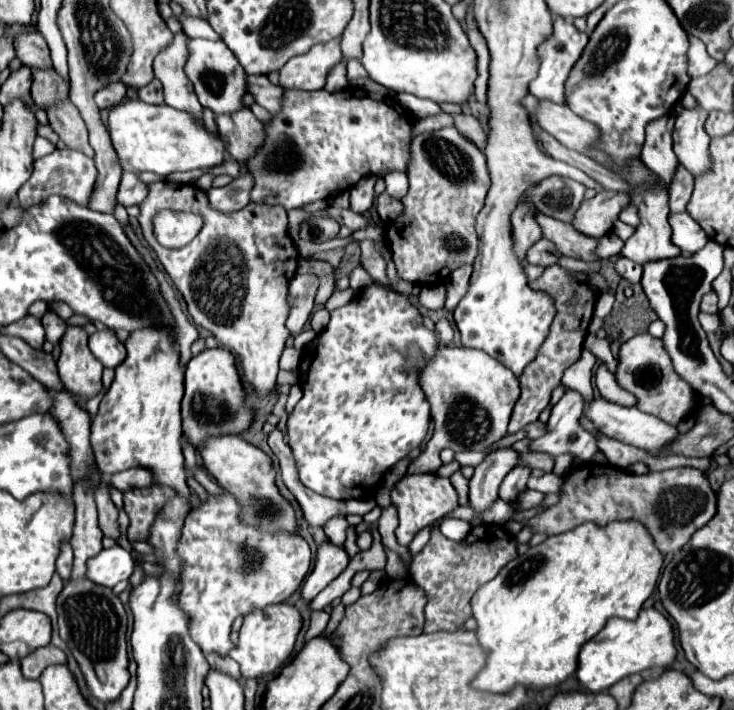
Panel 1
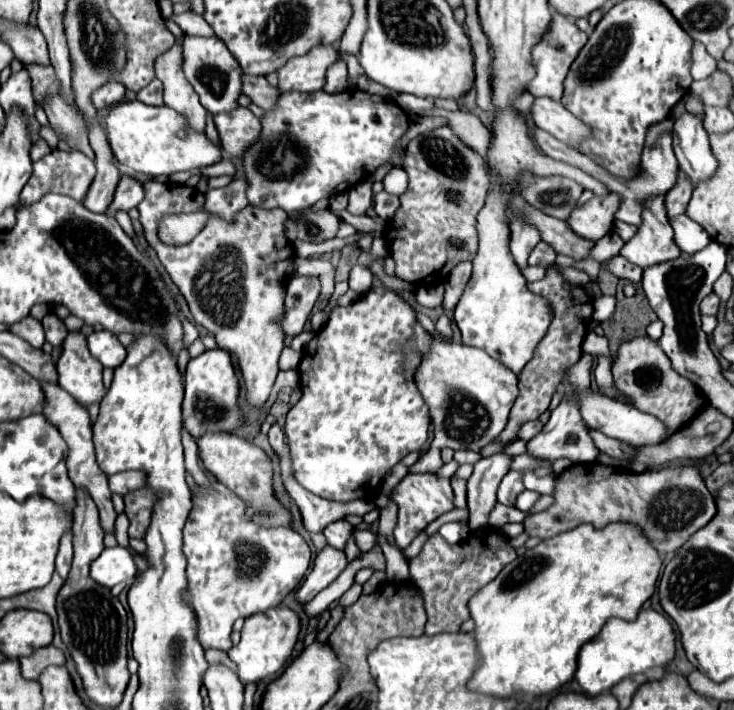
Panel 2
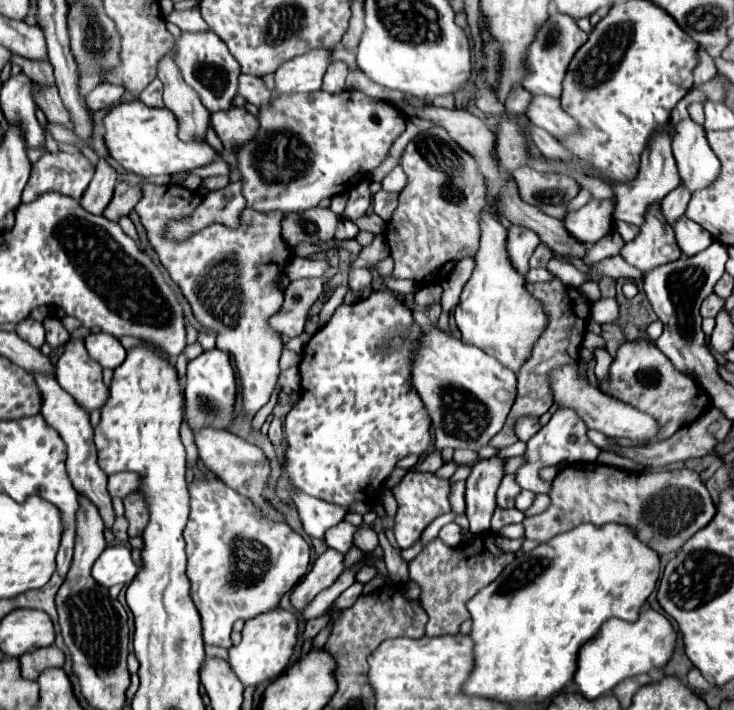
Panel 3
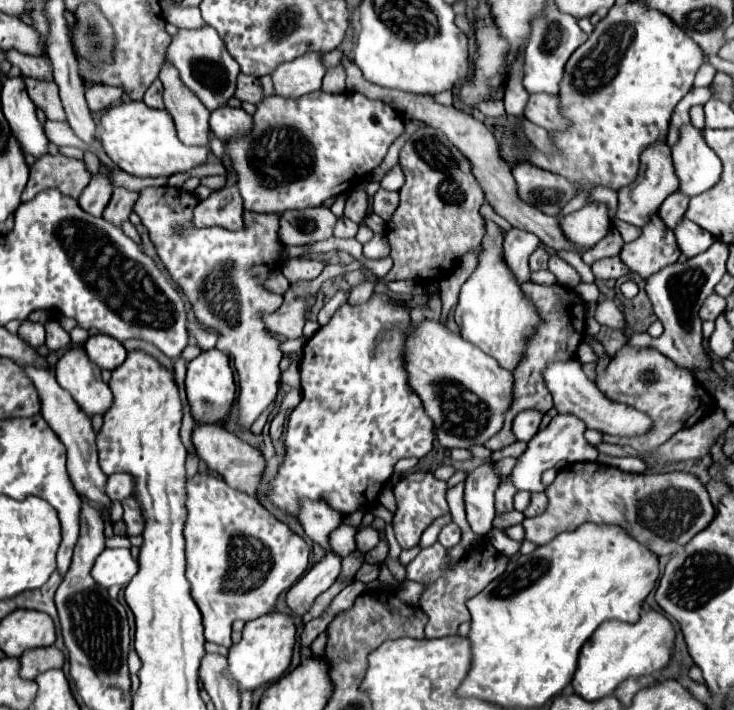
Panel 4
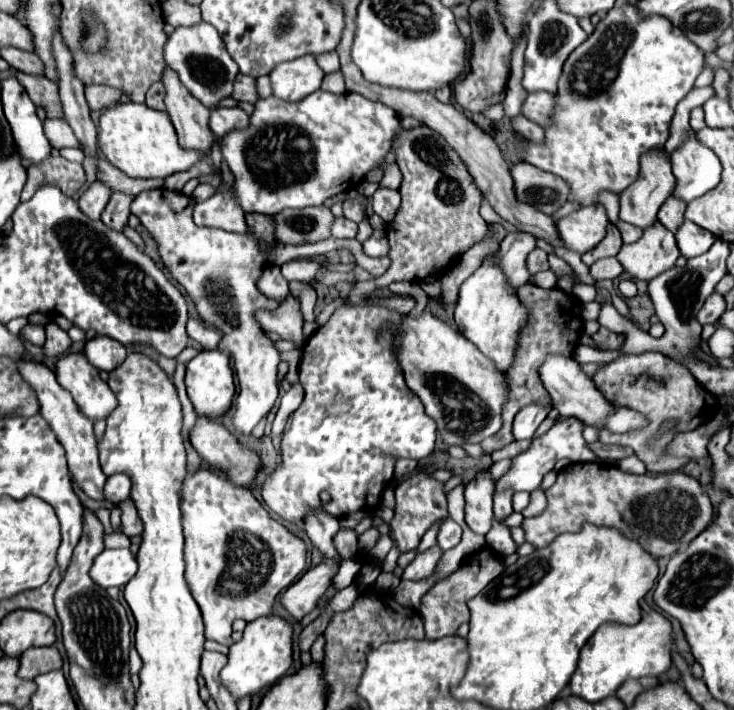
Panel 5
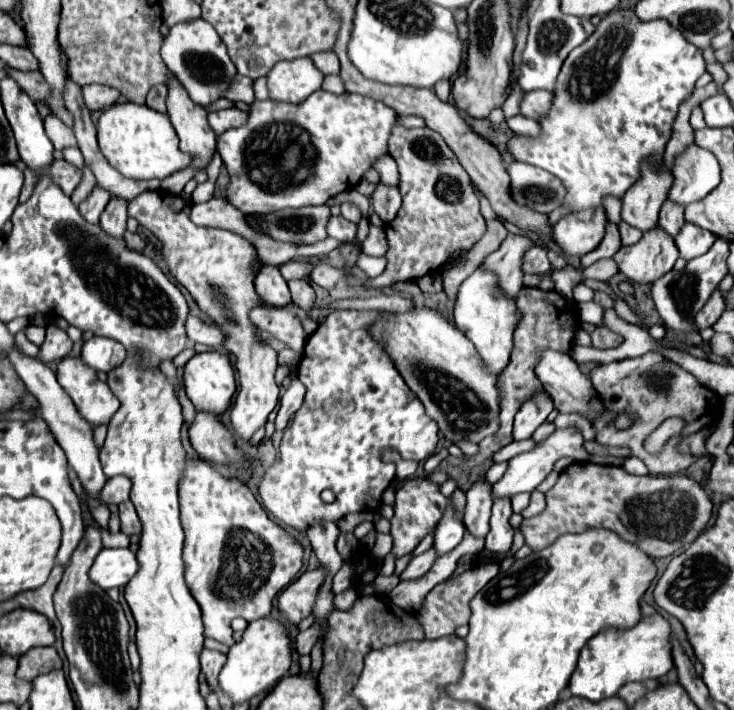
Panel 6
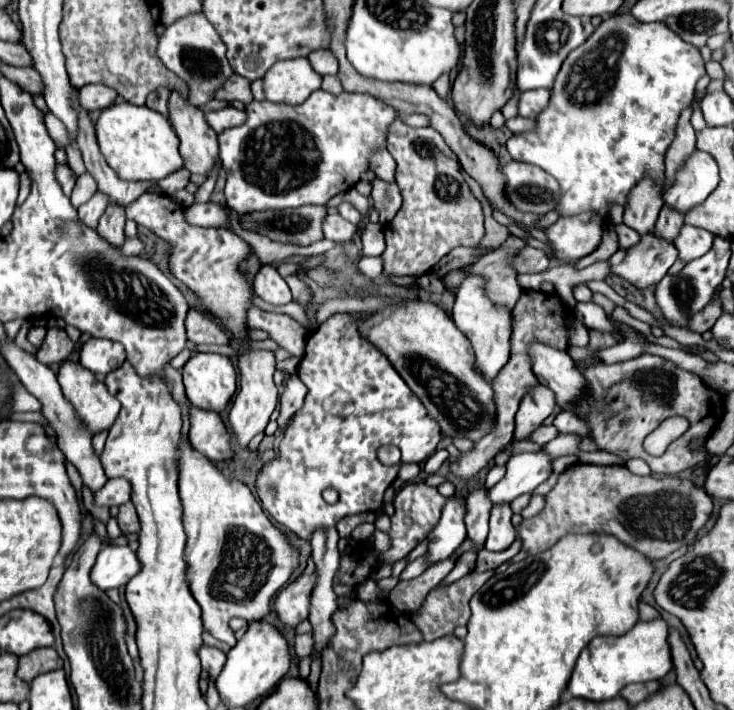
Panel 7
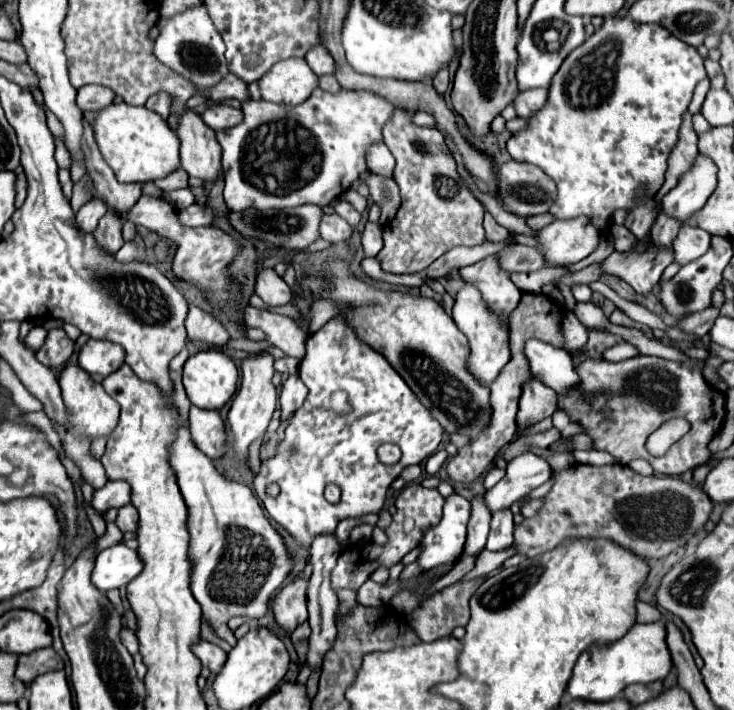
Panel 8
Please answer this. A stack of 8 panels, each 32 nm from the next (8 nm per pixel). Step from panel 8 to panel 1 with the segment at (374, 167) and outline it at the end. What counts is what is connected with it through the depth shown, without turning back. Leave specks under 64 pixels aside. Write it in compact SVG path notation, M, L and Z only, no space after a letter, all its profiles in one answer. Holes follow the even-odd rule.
M390 172L384 176L386 180L386 194L396 200L402 200L408 194L408 176L404 172Z

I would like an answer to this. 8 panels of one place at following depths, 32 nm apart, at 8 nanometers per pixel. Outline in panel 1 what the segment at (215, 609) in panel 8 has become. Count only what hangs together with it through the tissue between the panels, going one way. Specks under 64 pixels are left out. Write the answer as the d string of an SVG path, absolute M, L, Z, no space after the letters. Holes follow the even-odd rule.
M224 494L222 498L210 496L210 500L190 512L184 520L182 536L180 536L180 560L184 560L184 588L180 594L180 608L188 612L188 632L192 632L192 640L200 646L204 654L220 654L228 656L234 648L230 642L230 626L236 616L248 614L254 604L264 608L268 604L286 602L302 584L310 570L310 546L302 536L288 532L260 532L252 526L246 526L238 520L238 502Z

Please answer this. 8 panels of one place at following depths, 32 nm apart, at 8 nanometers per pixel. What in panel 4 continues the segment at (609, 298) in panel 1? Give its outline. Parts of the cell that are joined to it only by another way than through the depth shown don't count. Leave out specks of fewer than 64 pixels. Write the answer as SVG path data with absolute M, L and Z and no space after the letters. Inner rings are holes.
M606 299L596 304L596 314L594 314L598 324L606 324L612 328L624 328L622 312L612 299Z

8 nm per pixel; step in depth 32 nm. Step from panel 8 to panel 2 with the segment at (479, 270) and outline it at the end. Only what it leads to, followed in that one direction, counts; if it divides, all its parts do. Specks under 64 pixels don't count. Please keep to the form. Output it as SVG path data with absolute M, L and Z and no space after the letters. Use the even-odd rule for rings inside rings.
M520 216L510 218L510 250L516 258L516 264L524 270L528 266L528 254L530 250L540 242L540 232L532 228L530 224L524 224Z

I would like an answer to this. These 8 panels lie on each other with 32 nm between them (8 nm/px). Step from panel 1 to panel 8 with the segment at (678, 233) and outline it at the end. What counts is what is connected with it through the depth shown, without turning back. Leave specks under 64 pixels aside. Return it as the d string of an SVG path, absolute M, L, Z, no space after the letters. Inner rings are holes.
M682 226L680 234L674 240L674 252L676 252L676 262L678 264L688 264L696 258L700 258L702 254L708 252L710 248L710 234L694 228L694 226Z

